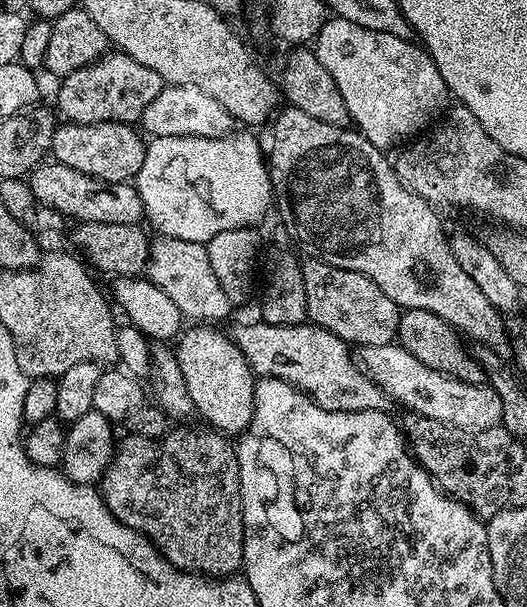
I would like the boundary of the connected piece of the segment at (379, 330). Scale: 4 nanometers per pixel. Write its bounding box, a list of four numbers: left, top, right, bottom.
[302,258,399,348]

